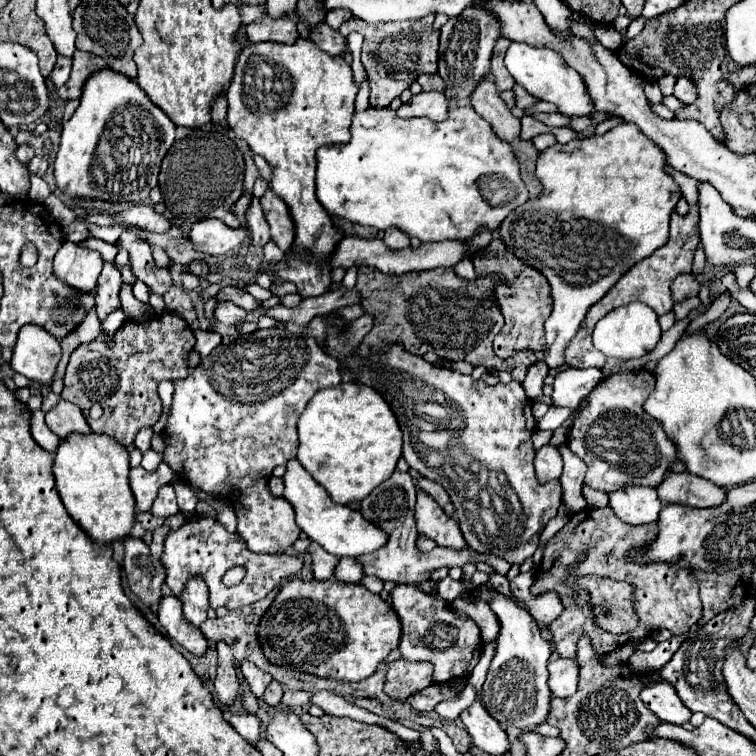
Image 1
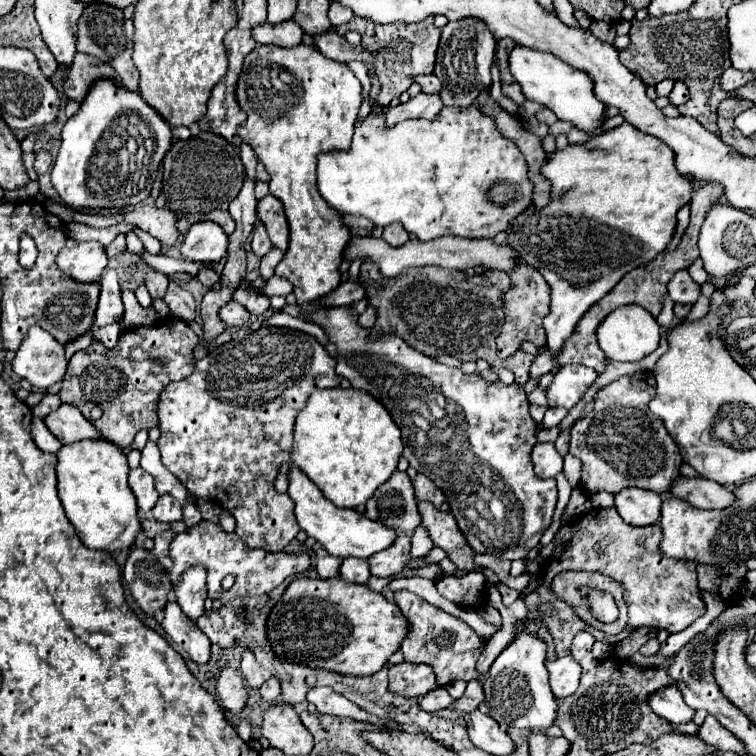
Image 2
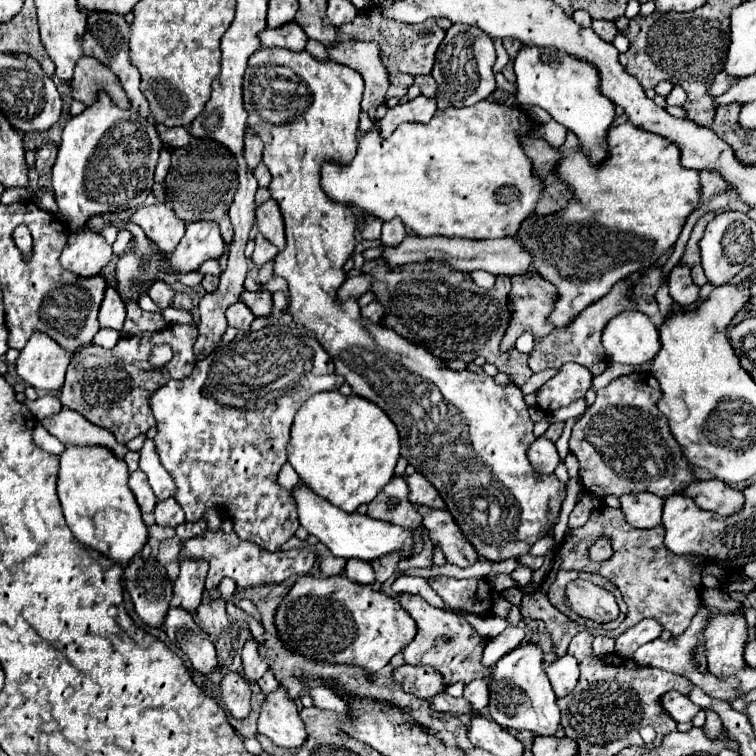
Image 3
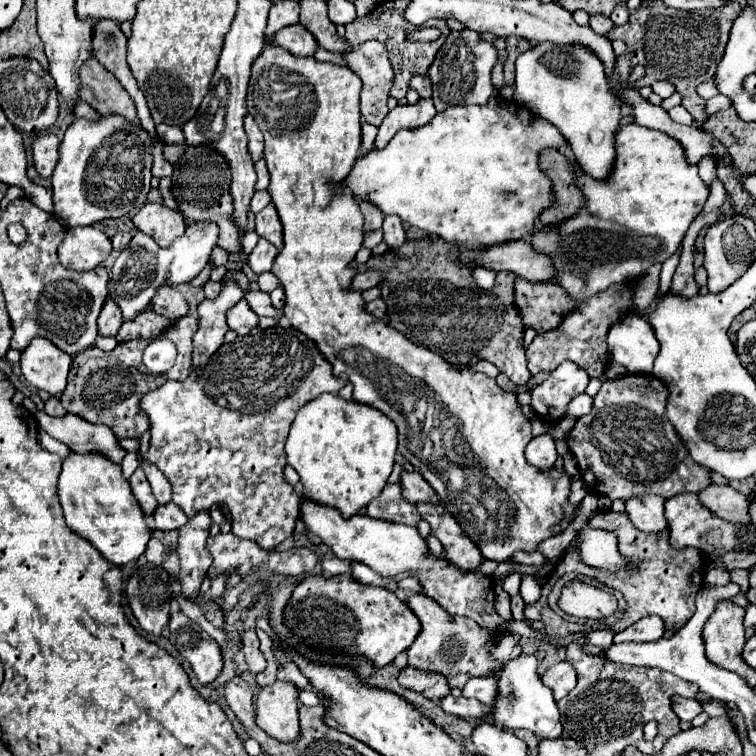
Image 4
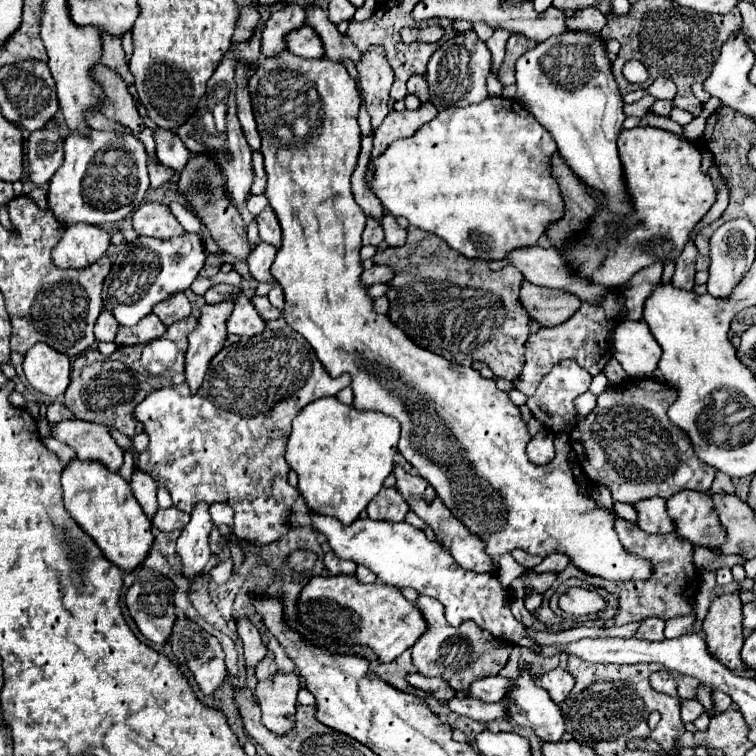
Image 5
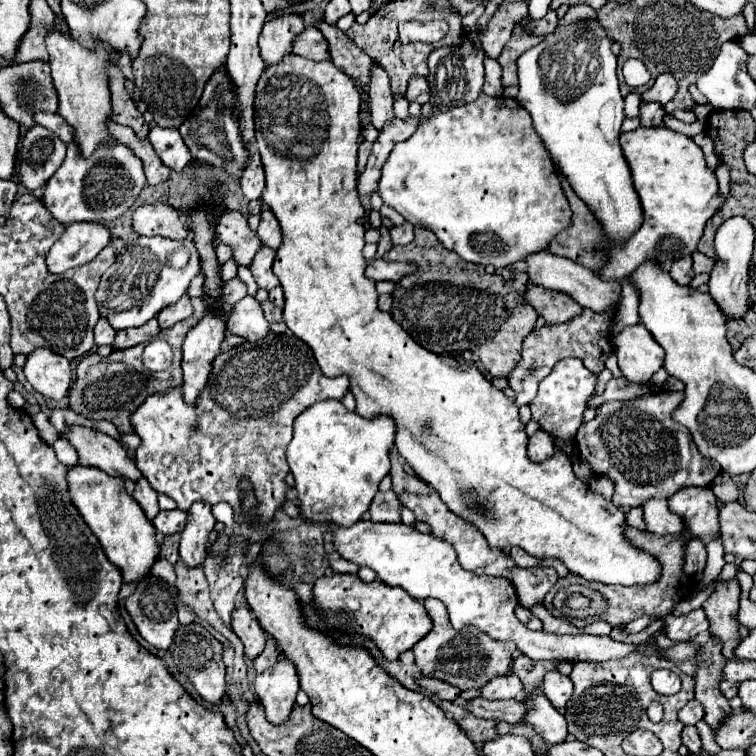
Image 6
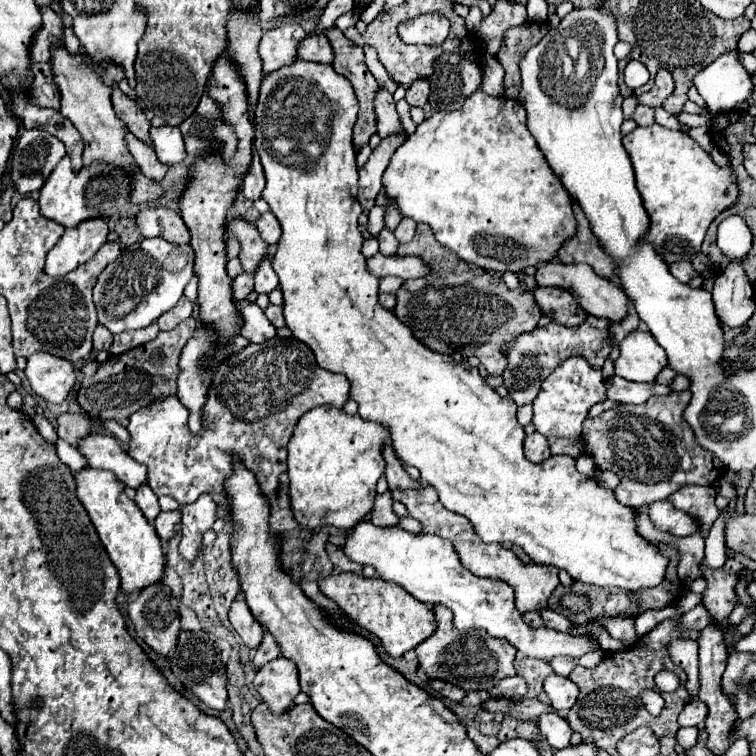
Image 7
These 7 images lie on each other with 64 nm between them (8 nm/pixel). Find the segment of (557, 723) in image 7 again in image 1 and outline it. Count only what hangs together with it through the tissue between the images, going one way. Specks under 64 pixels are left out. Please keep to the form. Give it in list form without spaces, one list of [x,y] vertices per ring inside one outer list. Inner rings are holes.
[[[492,594],[490,602],[494,614],[498,616],[502,630],[498,634],[498,648],[488,670],[488,678],[482,686],[482,702],[492,718],[500,722],[502,728],[516,726],[522,730],[532,730],[538,724],[548,720],[552,692],[548,688],[548,670],[546,662],[550,656],[550,644],[542,640],[540,628],[534,618],[516,606],[514,600],[508,600],[502,594]]]

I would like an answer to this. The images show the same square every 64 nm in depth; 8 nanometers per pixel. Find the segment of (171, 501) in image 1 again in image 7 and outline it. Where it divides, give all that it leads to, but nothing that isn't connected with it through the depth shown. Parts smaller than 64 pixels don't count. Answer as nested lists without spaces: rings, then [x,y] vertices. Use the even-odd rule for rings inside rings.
[[[160,512],[154,520],[154,528],[160,540],[168,542],[180,530],[180,512]]]

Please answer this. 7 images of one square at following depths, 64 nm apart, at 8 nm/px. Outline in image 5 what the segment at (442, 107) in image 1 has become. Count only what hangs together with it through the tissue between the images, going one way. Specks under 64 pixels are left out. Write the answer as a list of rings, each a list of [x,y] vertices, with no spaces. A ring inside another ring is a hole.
[[[424,102],[418,110],[404,110],[404,112],[396,112],[392,110],[384,122],[380,124],[380,128],[376,128],[374,132],[374,150],[370,154],[370,158],[376,158],[380,154],[384,154],[384,150],[400,138],[408,138],[412,136],[422,124],[430,122],[434,116],[438,114],[438,110],[430,104]]]

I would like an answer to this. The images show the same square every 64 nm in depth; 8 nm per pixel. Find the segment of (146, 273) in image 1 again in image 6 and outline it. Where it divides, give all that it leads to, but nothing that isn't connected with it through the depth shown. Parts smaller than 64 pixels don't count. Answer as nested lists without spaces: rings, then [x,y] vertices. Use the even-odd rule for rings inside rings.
[[[184,294],[176,304],[164,308],[160,314],[158,314],[158,324],[162,330],[166,328],[172,328],[176,322],[188,318],[192,314],[192,304],[190,304],[190,298]]]

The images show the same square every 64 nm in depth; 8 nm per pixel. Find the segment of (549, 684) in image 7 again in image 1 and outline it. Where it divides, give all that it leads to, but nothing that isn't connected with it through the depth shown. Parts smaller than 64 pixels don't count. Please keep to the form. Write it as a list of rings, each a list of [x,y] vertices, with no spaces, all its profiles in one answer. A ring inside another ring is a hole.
[[[556,658],[548,662],[550,690],[558,698],[568,698],[578,690],[578,664],[568,658]]]

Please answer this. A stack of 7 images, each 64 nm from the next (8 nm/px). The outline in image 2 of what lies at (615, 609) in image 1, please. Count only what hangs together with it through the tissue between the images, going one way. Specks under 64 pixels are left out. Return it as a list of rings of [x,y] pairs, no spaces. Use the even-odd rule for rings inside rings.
[[[560,572],[554,580],[552,580],[552,594],[560,600],[564,600],[580,620],[584,620],[588,626],[592,628],[600,628],[606,634],[618,634],[620,630],[626,628],[626,618],[628,618],[628,606],[622,598],[622,584],[604,576],[604,574],[596,574],[596,572]],[[578,586],[596,586],[604,592],[610,592],[616,600],[616,606],[620,608],[620,616],[616,622],[612,624],[600,624],[588,610],[586,606],[586,598],[580,594]]]

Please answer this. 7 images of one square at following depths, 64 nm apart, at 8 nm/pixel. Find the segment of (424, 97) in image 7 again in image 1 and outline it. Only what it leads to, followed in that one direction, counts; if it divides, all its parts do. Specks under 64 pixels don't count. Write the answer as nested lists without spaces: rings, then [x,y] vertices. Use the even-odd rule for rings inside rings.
[[[422,74],[420,78],[418,78],[418,82],[420,82],[420,86],[422,86],[422,90],[438,90],[438,92],[442,92],[444,90],[444,80],[440,80],[440,76],[438,74]]]

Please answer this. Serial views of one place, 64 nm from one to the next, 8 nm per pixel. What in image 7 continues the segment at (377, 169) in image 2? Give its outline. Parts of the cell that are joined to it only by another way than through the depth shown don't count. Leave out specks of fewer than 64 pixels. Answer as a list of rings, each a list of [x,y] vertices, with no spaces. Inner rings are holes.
[[[482,90],[468,96],[460,110],[436,112],[424,120],[394,152],[384,172],[384,188],[388,196],[396,198],[402,216],[428,224],[440,244],[484,270],[514,274],[524,272],[528,266],[536,270],[542,262],[554,262],[560,244],[576,234],[572,198],[552,174],[528,132],[524,106],[506,96],[488,96]]]

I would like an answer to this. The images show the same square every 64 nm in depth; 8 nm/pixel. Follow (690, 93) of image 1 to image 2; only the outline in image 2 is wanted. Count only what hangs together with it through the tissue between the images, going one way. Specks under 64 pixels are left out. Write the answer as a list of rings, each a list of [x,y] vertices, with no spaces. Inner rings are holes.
[[[676,82],[668,98],[670,98],[670,102],[672,102],[674,106],[680,106],[680,104],[684,104],[684,102],[688,102],[688,98],[690,98],[690,94],[688,94],[688,88],[686,88],[686,86],[682,84],[682,82]]]

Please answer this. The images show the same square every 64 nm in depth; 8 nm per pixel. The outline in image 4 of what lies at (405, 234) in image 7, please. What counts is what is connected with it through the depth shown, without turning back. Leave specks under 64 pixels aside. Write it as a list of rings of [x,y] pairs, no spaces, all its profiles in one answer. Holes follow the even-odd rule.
[[[386,216],[382,230],[384,230],[384,242],[390,248],[400,248],[406,242],[402,220],[398,216]]]

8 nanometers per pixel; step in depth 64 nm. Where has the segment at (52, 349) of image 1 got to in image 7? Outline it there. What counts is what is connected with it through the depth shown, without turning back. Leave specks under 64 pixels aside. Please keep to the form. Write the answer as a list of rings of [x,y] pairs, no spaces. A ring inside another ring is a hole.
[[[48,352],[32,354],[24,372],[34,394],[52,404],[62,404],[76,384],[74,366],[68,360],[56,358]]]

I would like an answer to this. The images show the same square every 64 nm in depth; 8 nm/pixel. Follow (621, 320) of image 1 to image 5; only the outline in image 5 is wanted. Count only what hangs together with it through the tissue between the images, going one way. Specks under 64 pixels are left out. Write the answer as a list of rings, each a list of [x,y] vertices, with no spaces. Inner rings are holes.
[[[620,322],[612,332],[612,354],[630,380],[652,378],[662,356],[652,332],[640,322]]]

